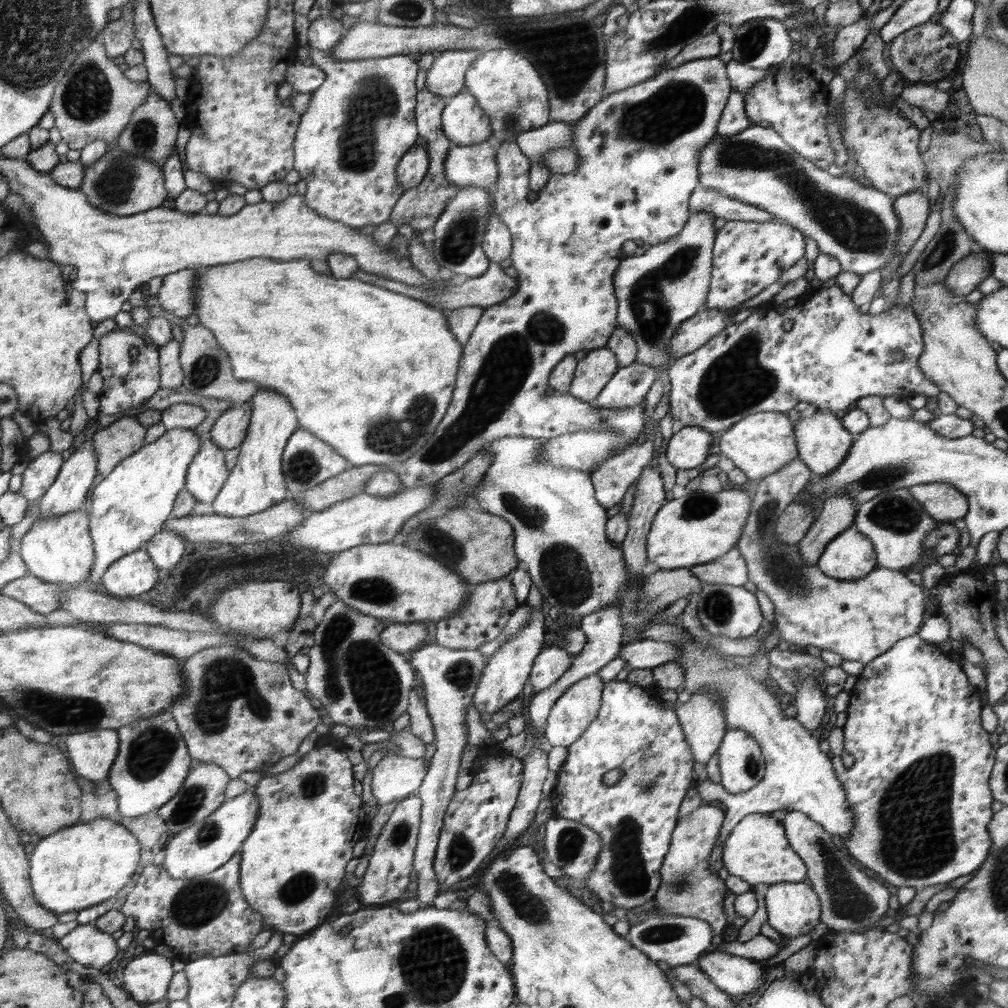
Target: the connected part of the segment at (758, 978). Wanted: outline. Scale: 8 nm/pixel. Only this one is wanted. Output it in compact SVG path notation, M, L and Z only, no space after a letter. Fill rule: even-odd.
M718 950L706 953L695 964L720 990L737 999L758 990L767 974L764 963Z

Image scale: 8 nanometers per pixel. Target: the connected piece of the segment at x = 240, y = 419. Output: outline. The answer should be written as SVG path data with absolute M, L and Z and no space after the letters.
M252 400L228 408L217 420L210 433L210 440L226 450L241 448L251 425Z

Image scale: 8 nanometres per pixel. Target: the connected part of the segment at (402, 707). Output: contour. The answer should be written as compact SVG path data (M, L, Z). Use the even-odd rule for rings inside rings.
M334 601L317 623L310 641L310 664L304 689L326 709L334 725L350 726L356 734L384 729L410 706L414 670L382 641L382 619Z

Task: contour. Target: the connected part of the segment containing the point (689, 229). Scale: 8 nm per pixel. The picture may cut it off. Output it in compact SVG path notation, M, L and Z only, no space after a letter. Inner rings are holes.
M694 210L685 229L671 240L651 246L641 256L626 257L613 277L614 294L619 301L617 322L636 343L635 361L648 366L665 366L674 360L667 351L673 334L687 318L707 308L708 286L712 281L714 216Z

